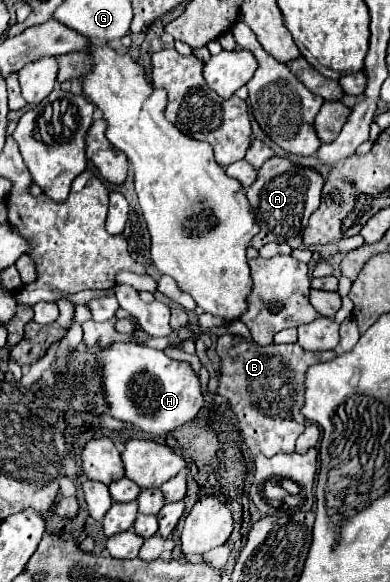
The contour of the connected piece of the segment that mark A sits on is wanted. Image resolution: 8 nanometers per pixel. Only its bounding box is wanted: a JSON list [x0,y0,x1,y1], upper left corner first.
[246,156,338,260]

